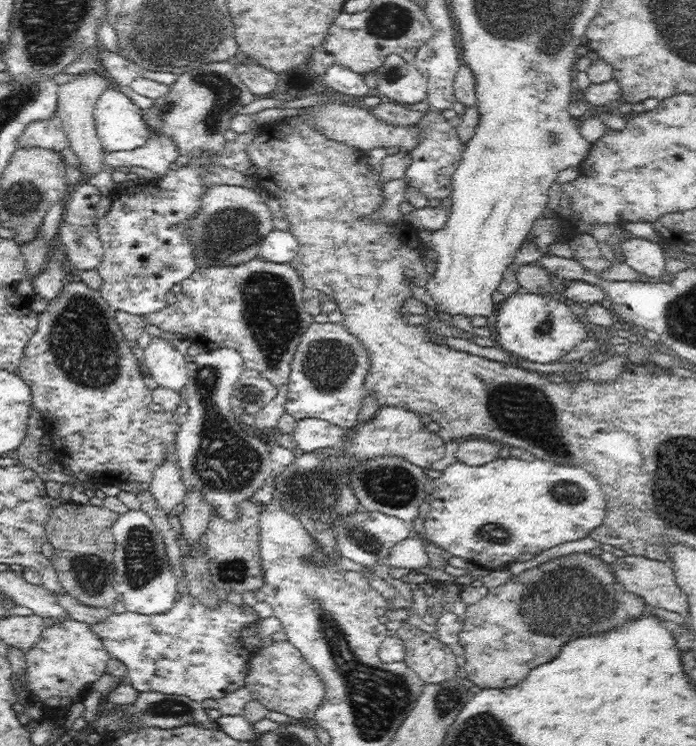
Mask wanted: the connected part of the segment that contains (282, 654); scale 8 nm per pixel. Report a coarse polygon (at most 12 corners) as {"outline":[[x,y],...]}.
{"outline":[[287,640],[250,658],[245,685],[268,710],[314,720],[325,688]]}

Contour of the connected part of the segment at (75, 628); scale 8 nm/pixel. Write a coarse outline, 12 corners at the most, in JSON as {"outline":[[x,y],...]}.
{"outline":[[92,626],[45,627],[23,680],[63,723],[111,658]]}

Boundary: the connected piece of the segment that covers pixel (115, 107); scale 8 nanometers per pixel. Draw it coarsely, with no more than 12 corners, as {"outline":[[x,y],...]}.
{"outline":[[106,89],[95,130],[108,152],[146,145],[152,128],[127,94]]}

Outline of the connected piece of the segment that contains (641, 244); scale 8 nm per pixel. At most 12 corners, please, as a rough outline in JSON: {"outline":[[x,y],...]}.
{"outline":[[626,235],[624,263],[638,273],[662,278],[660,242]]}

